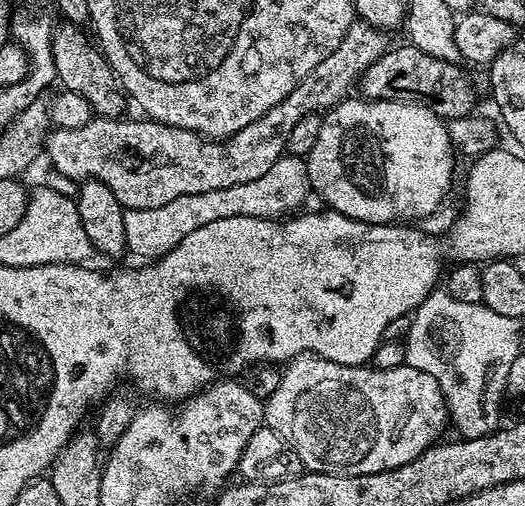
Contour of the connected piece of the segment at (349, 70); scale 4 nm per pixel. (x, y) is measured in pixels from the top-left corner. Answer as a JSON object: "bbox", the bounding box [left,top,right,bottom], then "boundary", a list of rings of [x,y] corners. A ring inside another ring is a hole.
{"bbox":[43,19,390,210],"boundary":[[[353,19],[334,54],[322,58],[278,106],[266,110],[262,118],[250,122],[250,126],[242,126],[242,130],[232,136],[209,138],[149,118],[94,118],[74,130],[52,128],[43,151],[46,156],[48,152],[49,162],[62,175],[75,182],[91,178],[110,186],[124,210],[164,206],[186,194],[204,194],[206,190],[254,182],[254,178],[262,178],[262,174],[285,155],[290,129],[300,119],[327,113],[351,93],[348,92],[351,88],[353,91],[357,87],[360,75],[388,51],[390,41],[384,36],[387,35],[383,31],[366,21]]]}

